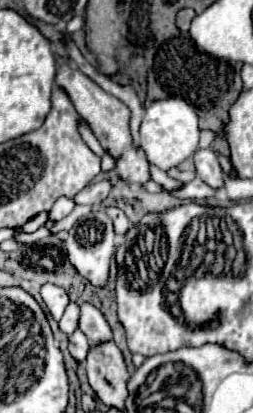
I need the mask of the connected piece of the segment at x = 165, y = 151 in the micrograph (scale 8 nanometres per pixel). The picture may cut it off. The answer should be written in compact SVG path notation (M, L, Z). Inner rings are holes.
M167 98L153 102L143 116L141 122L141 148L151 164L159 166L161 170L169 170L179 166L183 160L195 154L199 148L199 126L195 110L181 98Z

